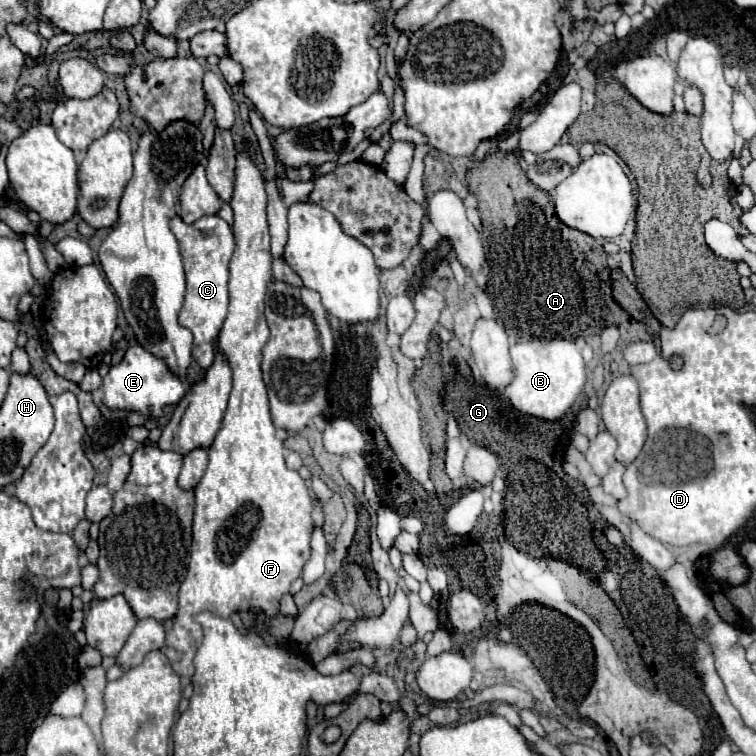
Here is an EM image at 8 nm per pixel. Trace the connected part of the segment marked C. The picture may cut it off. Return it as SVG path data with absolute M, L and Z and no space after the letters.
M174 216L170 222L186 270L186 300L180 310L180 324L194 334L192 360L206 370L212 366L216 356L214 338L220 332L226 312L228 312L228 262L236 248L234 232L226 220L220 216L204 216L192 224L184 224L180 216Z

